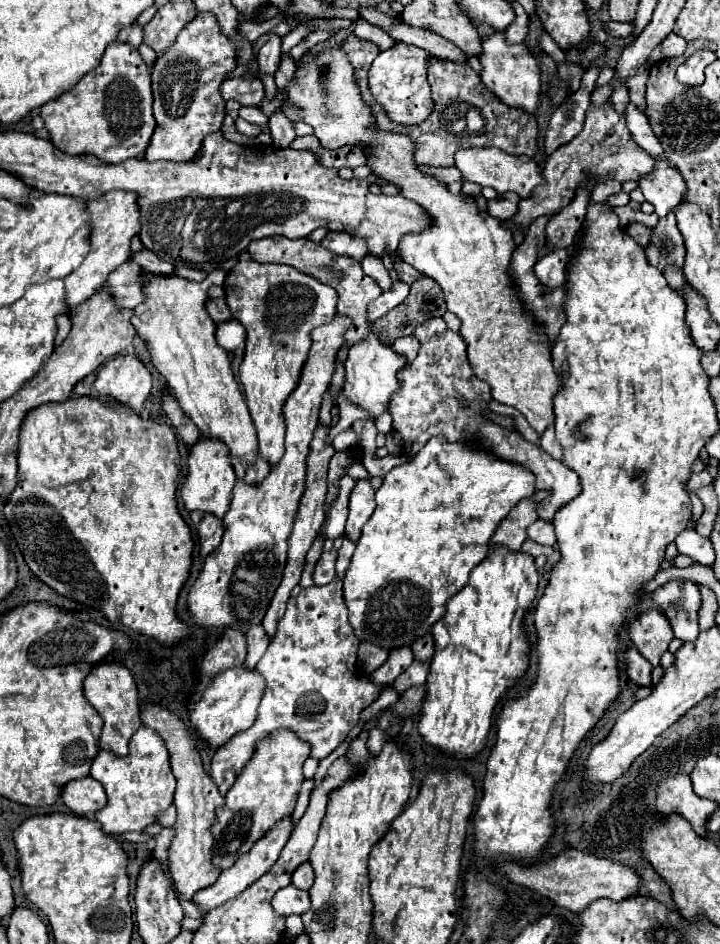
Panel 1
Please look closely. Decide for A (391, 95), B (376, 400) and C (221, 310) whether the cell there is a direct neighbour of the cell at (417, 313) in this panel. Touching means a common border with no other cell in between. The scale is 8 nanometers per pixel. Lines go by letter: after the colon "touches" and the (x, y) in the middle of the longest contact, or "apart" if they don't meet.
A: apart
B: touches (379, 339)
C: apart

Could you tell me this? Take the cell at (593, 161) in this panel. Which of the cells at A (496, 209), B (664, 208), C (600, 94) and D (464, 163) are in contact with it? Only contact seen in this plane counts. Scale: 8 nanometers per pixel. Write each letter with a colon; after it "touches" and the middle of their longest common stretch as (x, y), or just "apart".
A: touches (516, 212)
B: touches (650, 174)
C: touches (599, 105)
D: touches (538, 186)

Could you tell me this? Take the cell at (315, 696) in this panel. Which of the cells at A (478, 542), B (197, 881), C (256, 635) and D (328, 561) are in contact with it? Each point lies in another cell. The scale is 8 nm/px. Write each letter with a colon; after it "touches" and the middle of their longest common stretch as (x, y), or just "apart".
A: touches (347, 613)
B: touches (215, 783)
C: touches (262, 656)
D: touches (325, 583)

